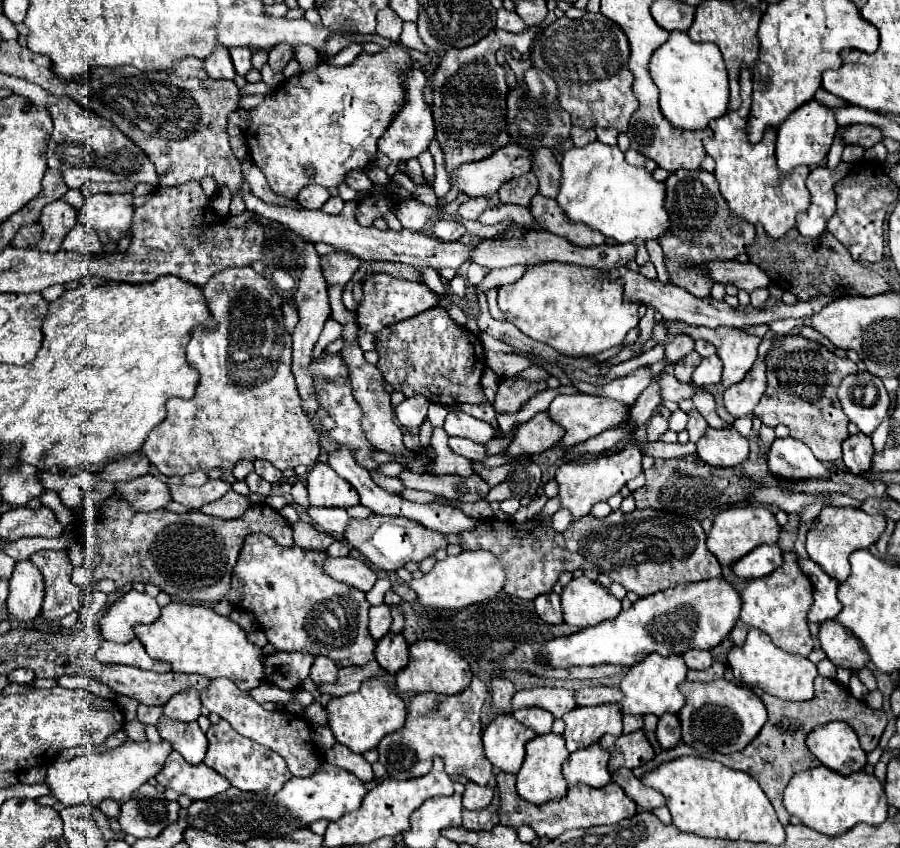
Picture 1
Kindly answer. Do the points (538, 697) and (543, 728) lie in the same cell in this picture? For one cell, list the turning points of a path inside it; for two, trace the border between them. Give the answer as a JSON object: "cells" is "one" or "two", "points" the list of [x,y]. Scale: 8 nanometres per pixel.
{"cells":"two","points":[[512,716],[513,712],[523,708],[542,708],[553,714],[556,719]]}

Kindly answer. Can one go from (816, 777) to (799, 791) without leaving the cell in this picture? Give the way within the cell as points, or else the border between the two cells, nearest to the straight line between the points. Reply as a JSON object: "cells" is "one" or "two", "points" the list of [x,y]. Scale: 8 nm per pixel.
{"cells":"one","points":[[812,785],[797,786]]}

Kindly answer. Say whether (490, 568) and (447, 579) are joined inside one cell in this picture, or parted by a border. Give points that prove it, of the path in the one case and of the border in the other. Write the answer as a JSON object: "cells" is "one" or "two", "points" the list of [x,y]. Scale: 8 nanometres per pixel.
{"cells":"one","points":[[469,583]]}

